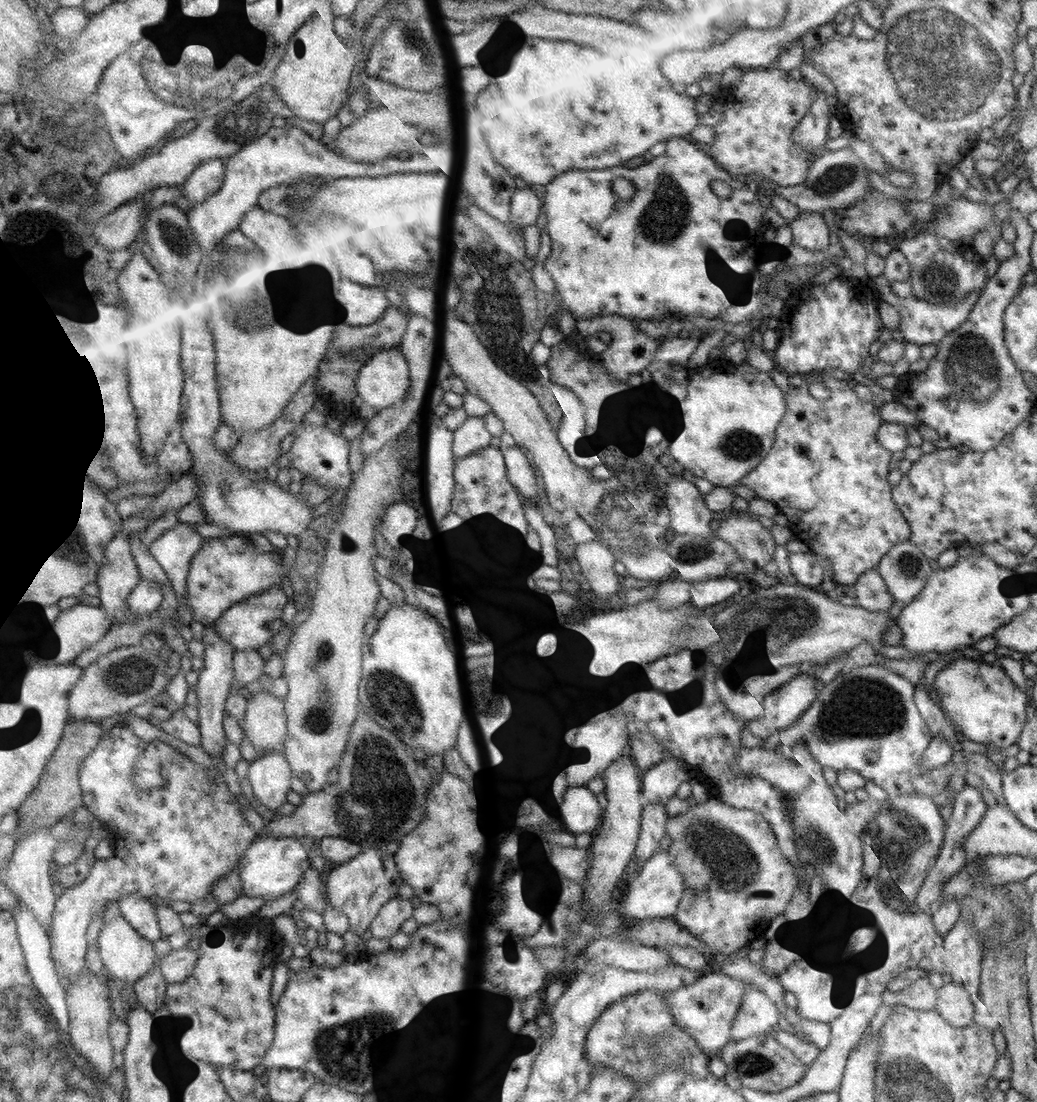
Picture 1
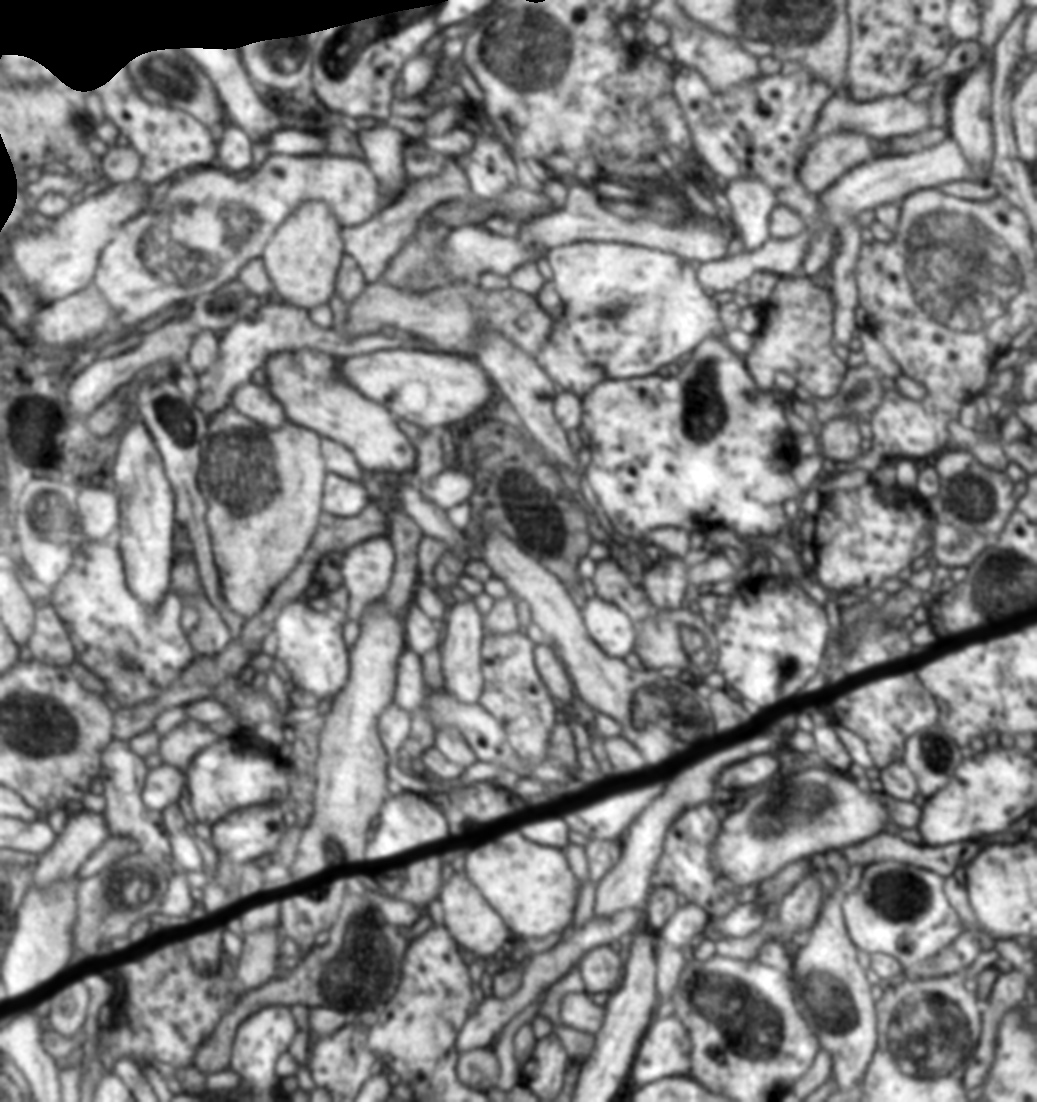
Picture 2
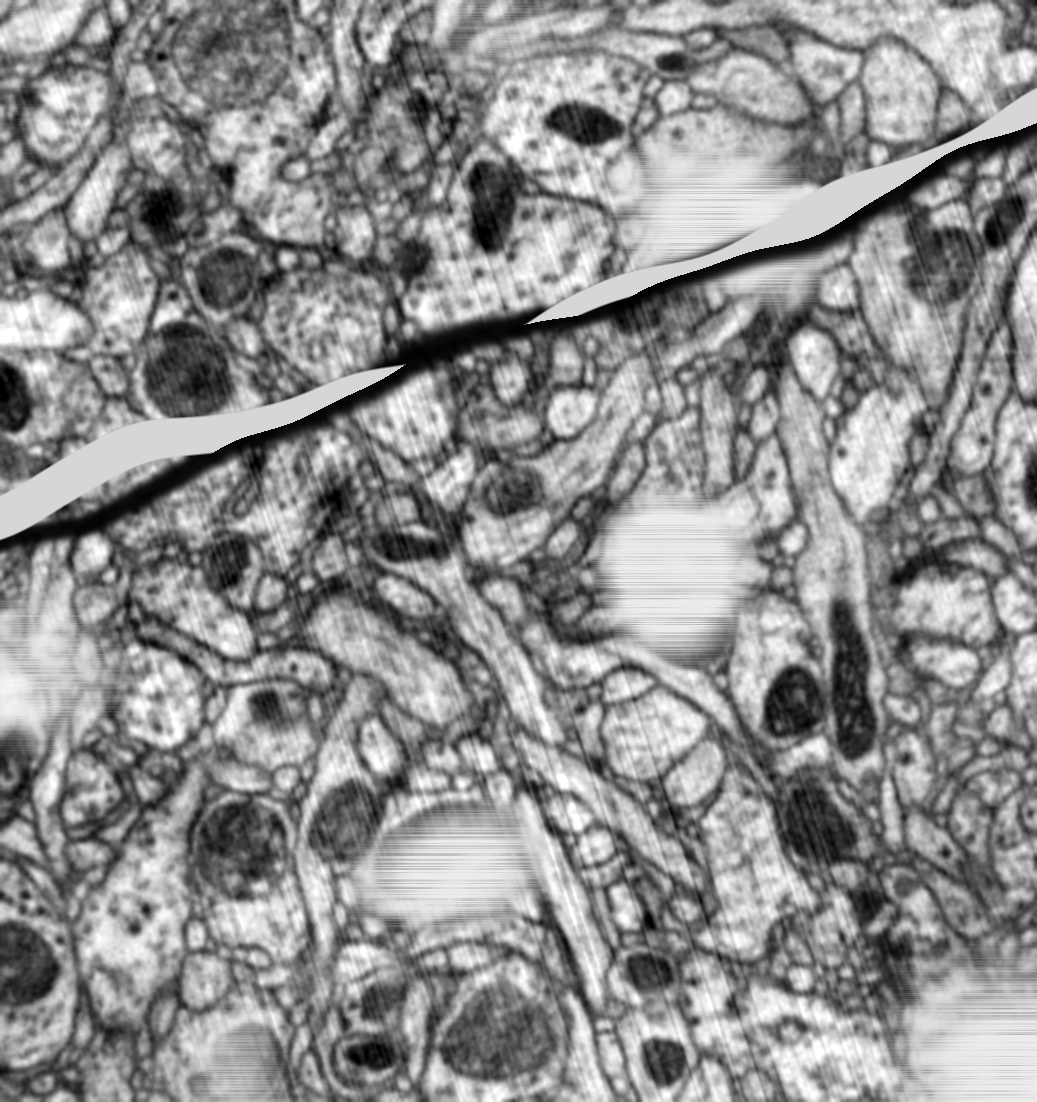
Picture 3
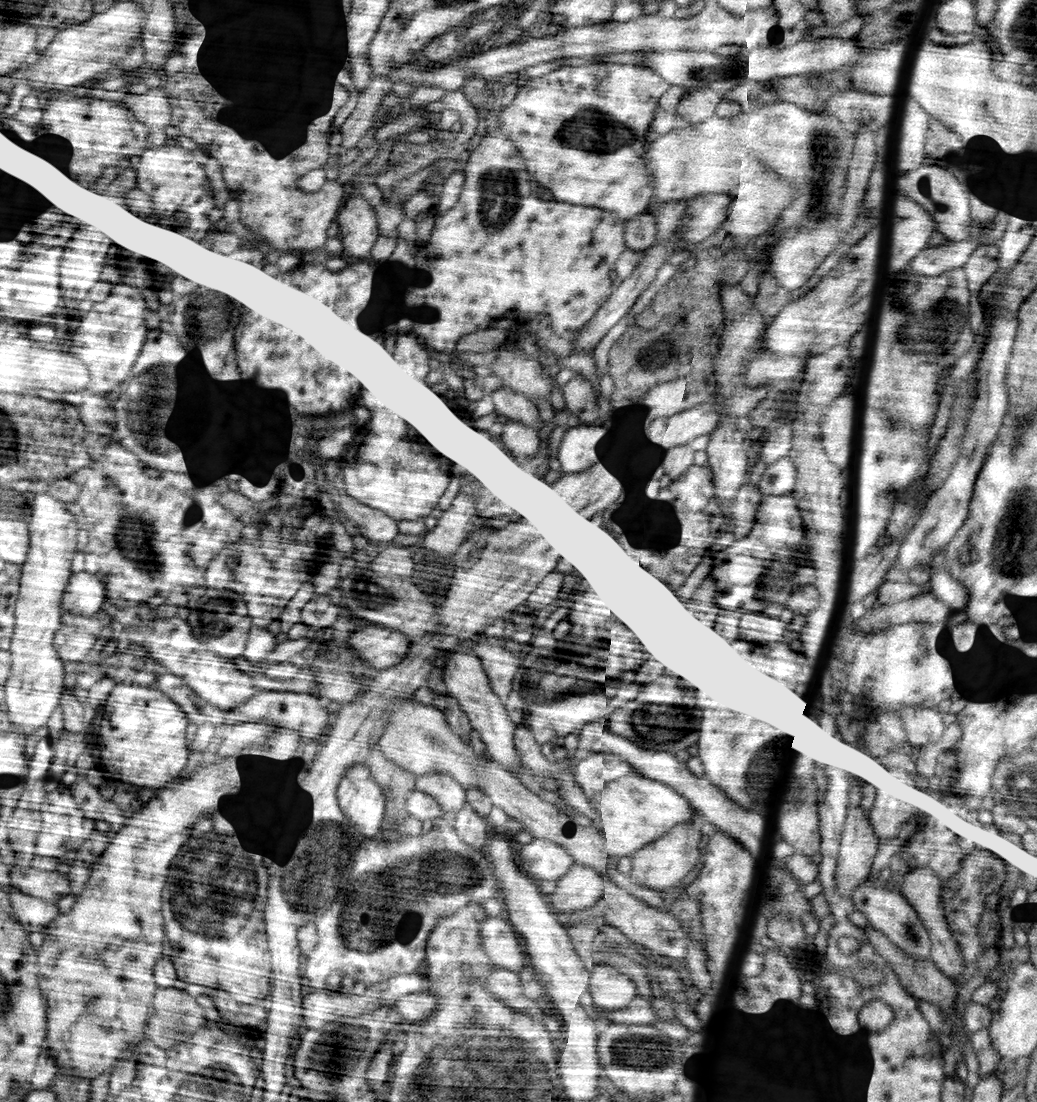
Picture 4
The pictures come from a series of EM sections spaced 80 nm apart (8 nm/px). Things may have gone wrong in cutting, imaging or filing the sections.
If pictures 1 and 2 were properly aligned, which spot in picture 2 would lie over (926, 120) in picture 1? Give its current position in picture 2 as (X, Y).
(951, 330)

